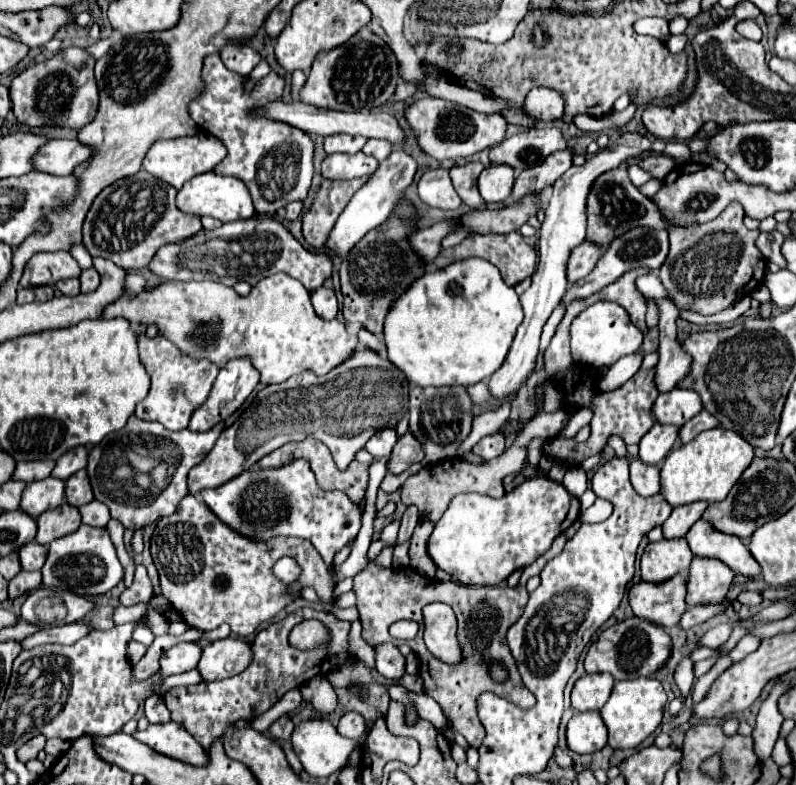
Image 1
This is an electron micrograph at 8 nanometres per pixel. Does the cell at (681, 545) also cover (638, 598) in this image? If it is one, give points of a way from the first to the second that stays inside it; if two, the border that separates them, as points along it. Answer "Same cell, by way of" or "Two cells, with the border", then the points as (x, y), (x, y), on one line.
Two cells, with the border (642, 580), (660, 583), (663, 581), (667, 581), (667, 579), (671, 579), (671, 577), (677, 576), (679, 573), (688, 571)

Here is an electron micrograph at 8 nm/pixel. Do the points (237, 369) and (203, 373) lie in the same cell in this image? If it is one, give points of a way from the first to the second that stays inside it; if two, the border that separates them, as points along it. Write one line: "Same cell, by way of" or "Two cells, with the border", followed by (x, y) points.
Two cells, with the border (187, 428), (193, 411), (207, 400), (220, 368)

